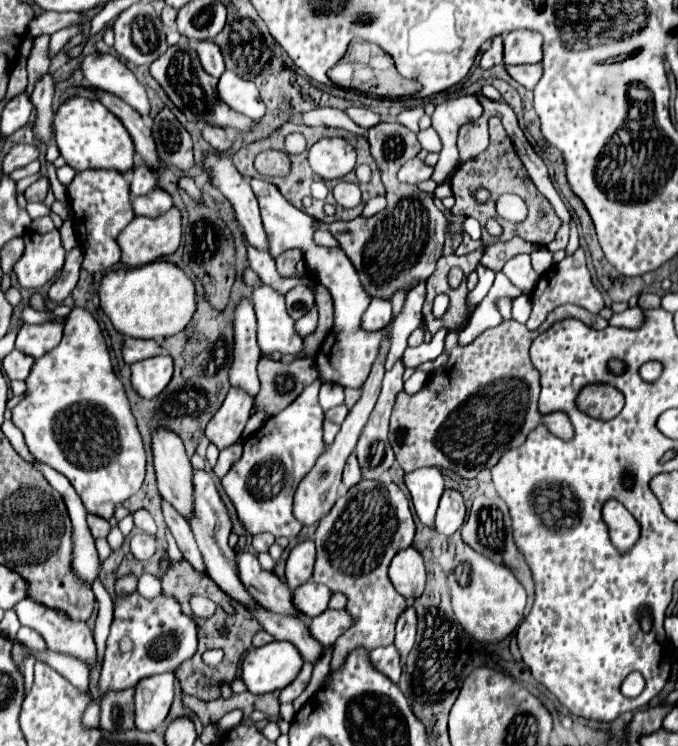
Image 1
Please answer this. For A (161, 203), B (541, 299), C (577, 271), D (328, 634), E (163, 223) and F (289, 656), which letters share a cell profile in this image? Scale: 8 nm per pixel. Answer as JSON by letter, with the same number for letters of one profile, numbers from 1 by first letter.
{"A":1,"B":2,"C":2,"D":3,"E":4,"F":5}

